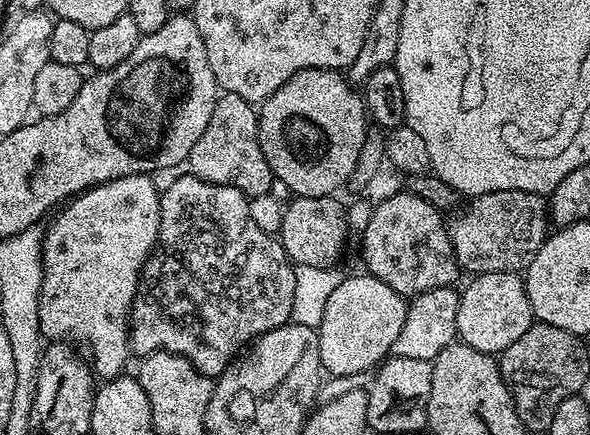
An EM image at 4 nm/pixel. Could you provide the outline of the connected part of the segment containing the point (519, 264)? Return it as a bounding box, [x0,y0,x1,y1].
[448,190,552,274]

